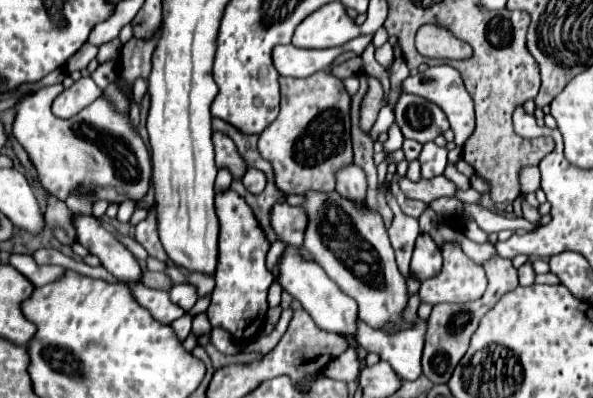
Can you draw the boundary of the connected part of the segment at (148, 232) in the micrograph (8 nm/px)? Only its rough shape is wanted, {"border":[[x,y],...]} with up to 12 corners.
{"border":[[155,209],[135,229],[135,239],[159,261],[169,261],[157,235]]}

